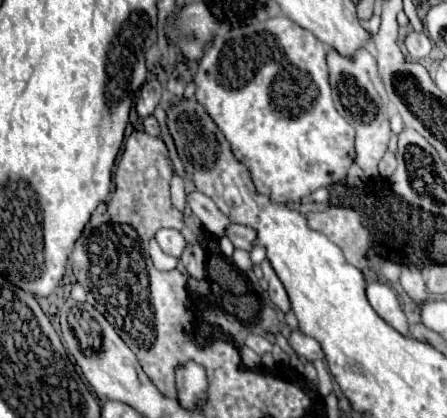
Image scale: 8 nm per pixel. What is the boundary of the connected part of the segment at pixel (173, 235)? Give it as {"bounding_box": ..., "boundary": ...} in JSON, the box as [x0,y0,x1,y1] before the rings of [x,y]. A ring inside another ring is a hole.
{"bounding_box":[156,229,186,257],"boundary":[[[160,229],[156,233],[156,241],[164,253],[174,255],[174,257],[180,257],[180,253],[184,251],[184,245],[186,245],[182,233],[176,229]]]}

